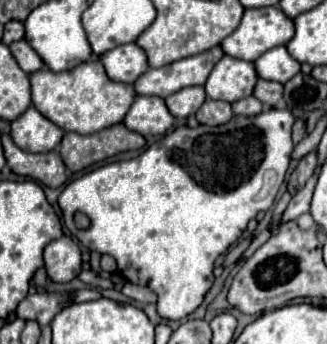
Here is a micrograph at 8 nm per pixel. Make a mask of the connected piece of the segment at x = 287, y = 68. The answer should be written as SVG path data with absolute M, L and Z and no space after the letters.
M284 45L266 51L260 59L254 61L254 65L260 79L278 81L278 83L286 83L296 73L300 73L300 63L286 51Z

